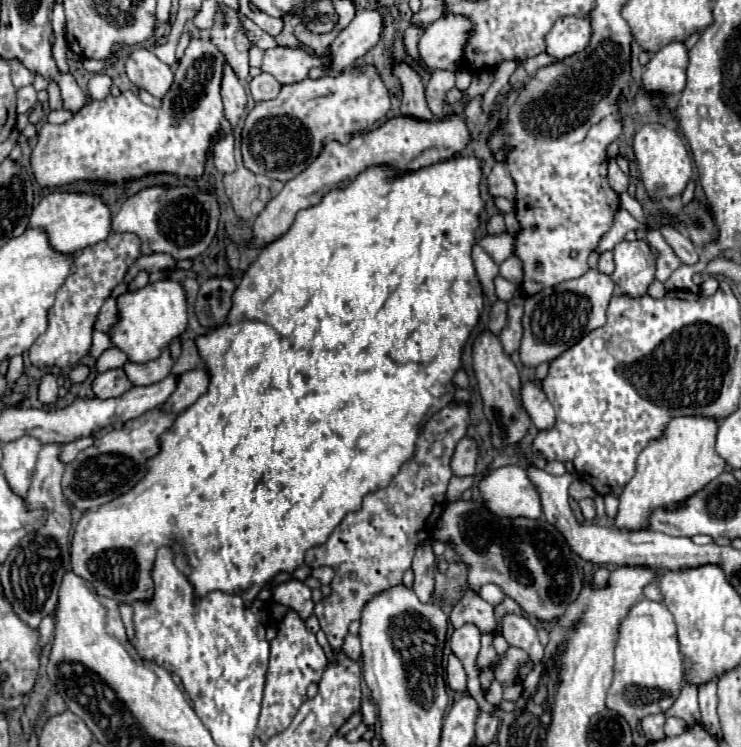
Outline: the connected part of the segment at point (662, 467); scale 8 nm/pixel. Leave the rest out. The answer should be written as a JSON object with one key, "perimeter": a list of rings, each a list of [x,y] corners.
{"perimeter":[[[676,417],[670,421],[664,435],[656,441],[652,441],[638,457],[636,461],[636,475],[628,481],[620,495],[618,515],[614,517],[616,529],[628,529],[628,531],[640,531],[650,527],[650,513],[654,509],[674,509],[686,499],[690,499],[694,493],[704,489],[712,479],[716,479],[724,471],[724,459],[714,451],[718,421],[708,417]]]}

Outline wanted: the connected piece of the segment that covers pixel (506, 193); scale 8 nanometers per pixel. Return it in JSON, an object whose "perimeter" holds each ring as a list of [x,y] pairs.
{"perimeter":[[[504,161],[496,163],[492,173],[488,175],[488,193],[496,195],[496,197],[506,197],[506,199],[516,197],[516,187],[514,187],[514,181],[512,181]]]}

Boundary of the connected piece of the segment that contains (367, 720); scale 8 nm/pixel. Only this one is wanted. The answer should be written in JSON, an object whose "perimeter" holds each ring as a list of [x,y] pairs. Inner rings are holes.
{"perimeter":[[[364,701],[362,703],[362,716],[363,722],[368,727],[368,729],[373,729],[376,725],[376,717],[378,717],[378,709],[372,701]]]}

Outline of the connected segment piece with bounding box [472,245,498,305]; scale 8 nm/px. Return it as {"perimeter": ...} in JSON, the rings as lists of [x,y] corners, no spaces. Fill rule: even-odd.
{"perimeter":[[[474,245],[474,249],[472,249],[472,259],[474,259],[476,275],[478,275],[480,283],[482,283],[482,289],[484,289],[484,293],[488,295],[488,301],[490,301],[490,305],[492,305],[492,303],[496,303],[492,279],[498,275],[498,265],[490,259],[490,255],[488,255],[480,245]]]}

